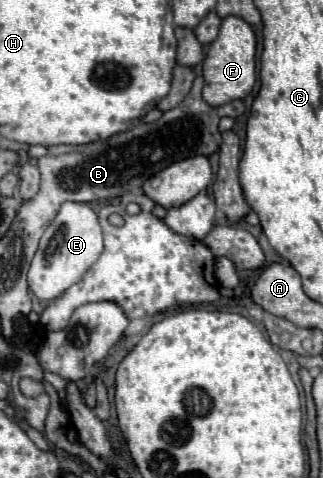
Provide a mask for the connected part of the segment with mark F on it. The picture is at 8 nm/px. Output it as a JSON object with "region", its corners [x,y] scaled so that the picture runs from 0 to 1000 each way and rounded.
{"region":[[[700,33],[687,42],[681,71],[632,121],[632,172],[625,201],[650,222],[687,222],[780,192],[793,172],[793,71],[762,42],[737,33]]]}

